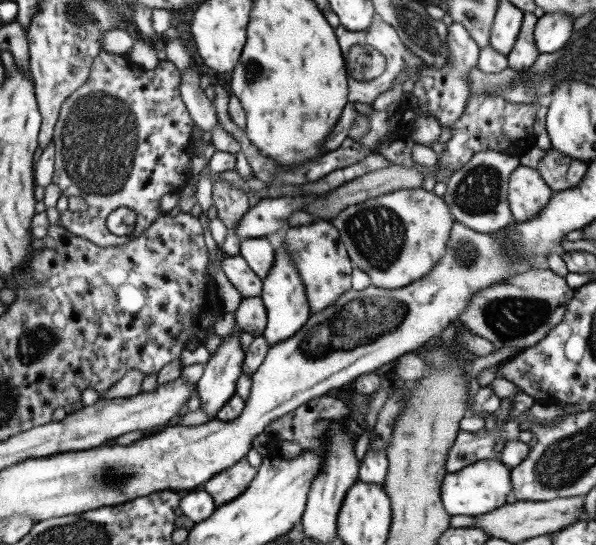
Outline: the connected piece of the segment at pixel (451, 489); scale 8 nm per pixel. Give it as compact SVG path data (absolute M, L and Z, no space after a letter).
M496 459L479 460L466 465L455 473L446 473L441 480L439 495L441 505L451 515L483 515L505 505L505 497L511 493L511 480L506 465Z

